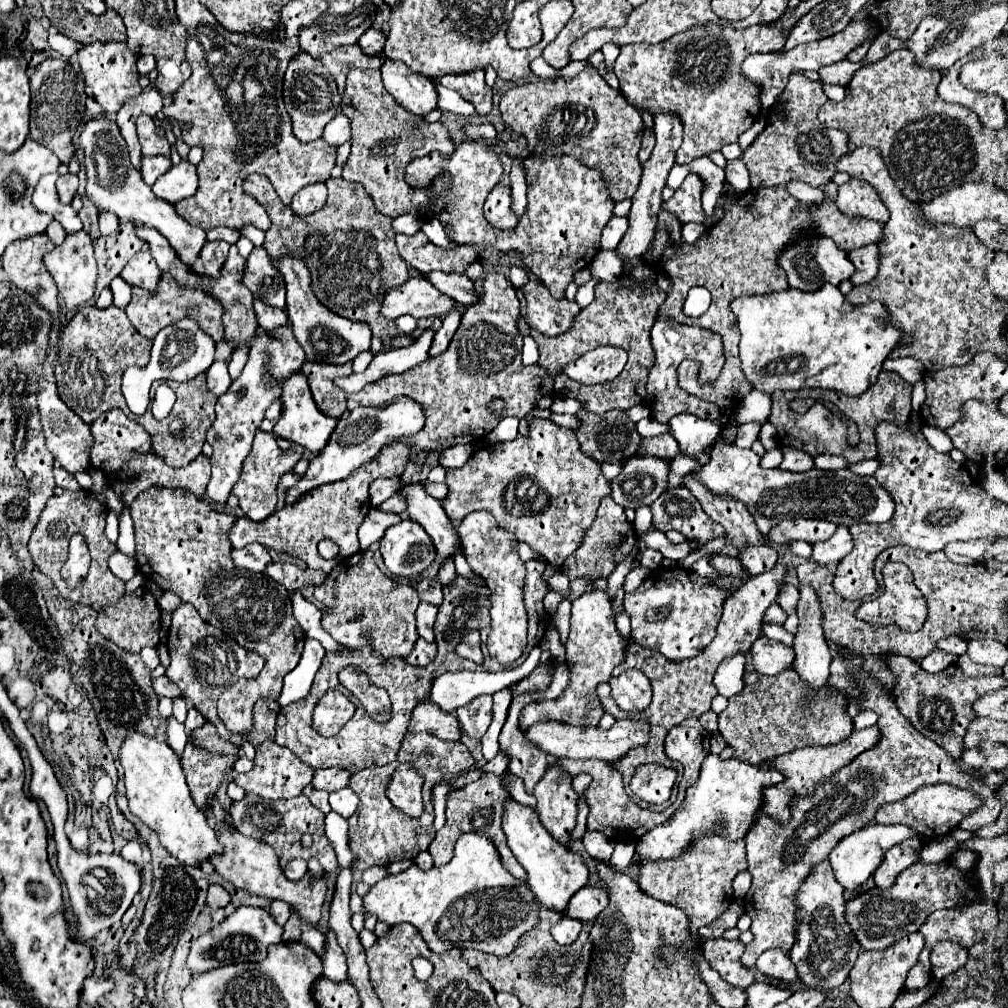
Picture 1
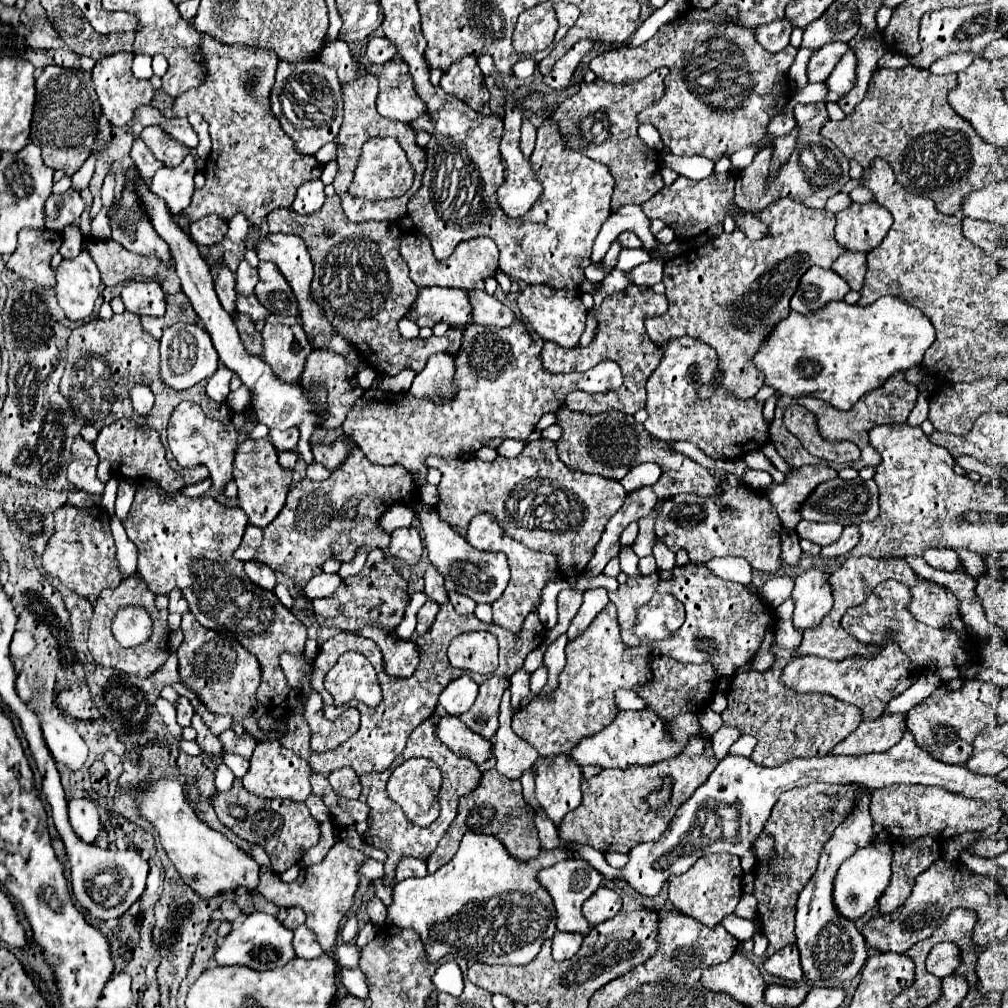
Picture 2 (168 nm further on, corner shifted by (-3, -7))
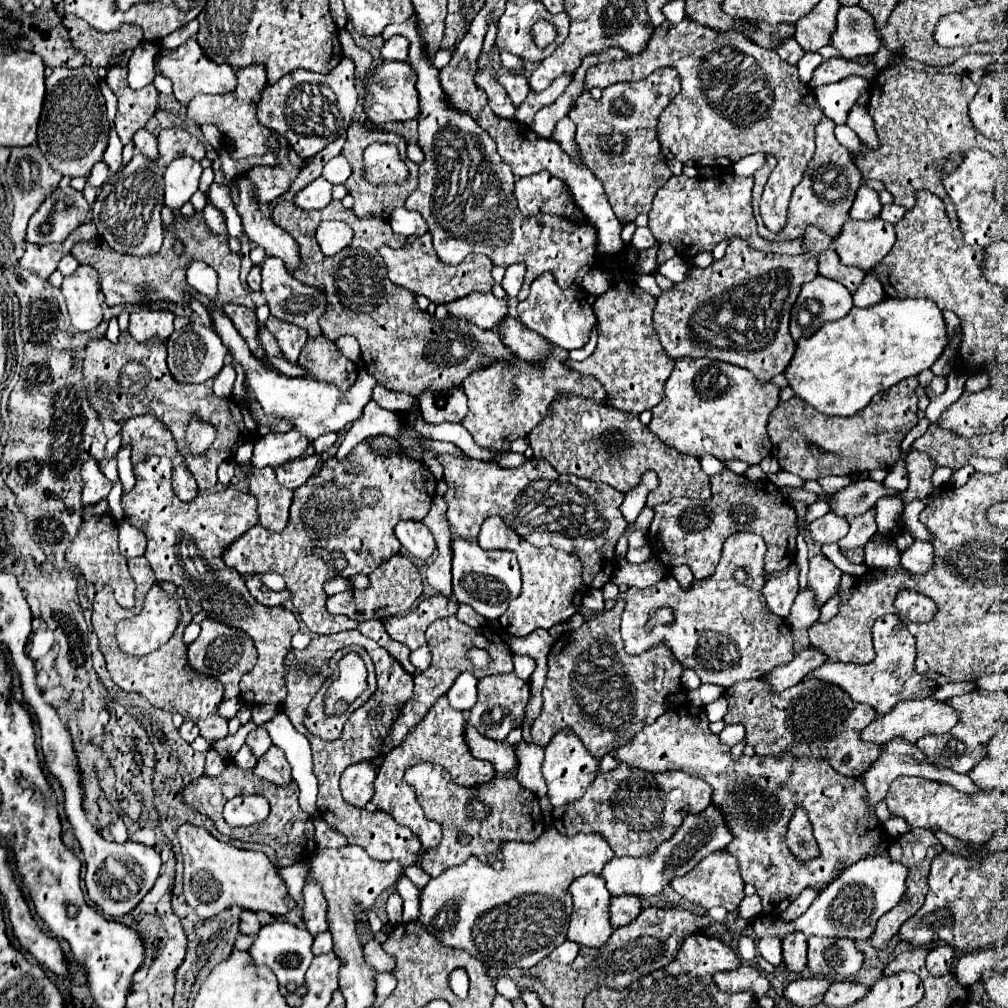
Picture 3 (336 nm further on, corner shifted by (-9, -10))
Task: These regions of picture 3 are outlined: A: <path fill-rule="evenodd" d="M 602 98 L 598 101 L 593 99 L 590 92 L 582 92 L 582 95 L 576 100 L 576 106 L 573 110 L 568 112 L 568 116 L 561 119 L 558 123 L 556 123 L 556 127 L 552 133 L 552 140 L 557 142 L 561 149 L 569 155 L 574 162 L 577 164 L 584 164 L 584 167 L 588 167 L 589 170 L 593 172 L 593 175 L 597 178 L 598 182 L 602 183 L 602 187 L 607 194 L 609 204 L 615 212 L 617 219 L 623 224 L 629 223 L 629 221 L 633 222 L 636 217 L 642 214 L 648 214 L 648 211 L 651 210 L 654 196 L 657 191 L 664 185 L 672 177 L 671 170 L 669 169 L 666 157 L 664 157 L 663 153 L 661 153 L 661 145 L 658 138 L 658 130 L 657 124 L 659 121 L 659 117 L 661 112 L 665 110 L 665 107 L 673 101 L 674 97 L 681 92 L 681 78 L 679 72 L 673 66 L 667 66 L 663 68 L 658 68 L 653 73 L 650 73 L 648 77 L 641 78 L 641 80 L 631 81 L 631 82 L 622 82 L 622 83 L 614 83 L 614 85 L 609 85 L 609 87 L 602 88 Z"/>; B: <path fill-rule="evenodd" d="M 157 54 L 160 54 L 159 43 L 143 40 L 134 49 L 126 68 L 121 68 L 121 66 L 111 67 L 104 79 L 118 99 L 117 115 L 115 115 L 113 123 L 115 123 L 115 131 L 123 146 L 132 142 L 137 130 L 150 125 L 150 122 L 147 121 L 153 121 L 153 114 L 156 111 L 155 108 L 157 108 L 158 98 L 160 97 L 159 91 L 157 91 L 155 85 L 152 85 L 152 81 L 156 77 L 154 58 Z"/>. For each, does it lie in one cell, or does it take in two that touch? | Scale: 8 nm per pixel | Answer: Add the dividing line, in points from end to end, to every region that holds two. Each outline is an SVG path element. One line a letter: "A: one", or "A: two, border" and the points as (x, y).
A: two, border (568, 116), (575, 126), (573, 140), (577, 145), (579, 160), (582, 163)
B: two, border (126, 68), (127, 82), (133, 89), (139, 89), (149, 83), (151, 84)

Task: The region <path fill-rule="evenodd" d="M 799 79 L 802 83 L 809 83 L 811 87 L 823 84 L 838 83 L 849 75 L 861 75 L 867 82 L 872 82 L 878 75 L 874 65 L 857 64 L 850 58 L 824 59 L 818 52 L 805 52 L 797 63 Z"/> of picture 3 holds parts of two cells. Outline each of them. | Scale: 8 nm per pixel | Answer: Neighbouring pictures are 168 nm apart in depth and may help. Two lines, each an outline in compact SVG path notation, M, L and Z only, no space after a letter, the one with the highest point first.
M805 52L803 57L797 63L799 79L802 83L809 83L814 75L814 71L821 65L824 58L818 52Z
M831 58L824 59L821 65L814 71L812 79L809 82L811 87L819 87L823 84L830 85L838 83L849 77L849 75L861 75L867 82L872 82L878 75L877 67L874 65L857 64L850 58Z

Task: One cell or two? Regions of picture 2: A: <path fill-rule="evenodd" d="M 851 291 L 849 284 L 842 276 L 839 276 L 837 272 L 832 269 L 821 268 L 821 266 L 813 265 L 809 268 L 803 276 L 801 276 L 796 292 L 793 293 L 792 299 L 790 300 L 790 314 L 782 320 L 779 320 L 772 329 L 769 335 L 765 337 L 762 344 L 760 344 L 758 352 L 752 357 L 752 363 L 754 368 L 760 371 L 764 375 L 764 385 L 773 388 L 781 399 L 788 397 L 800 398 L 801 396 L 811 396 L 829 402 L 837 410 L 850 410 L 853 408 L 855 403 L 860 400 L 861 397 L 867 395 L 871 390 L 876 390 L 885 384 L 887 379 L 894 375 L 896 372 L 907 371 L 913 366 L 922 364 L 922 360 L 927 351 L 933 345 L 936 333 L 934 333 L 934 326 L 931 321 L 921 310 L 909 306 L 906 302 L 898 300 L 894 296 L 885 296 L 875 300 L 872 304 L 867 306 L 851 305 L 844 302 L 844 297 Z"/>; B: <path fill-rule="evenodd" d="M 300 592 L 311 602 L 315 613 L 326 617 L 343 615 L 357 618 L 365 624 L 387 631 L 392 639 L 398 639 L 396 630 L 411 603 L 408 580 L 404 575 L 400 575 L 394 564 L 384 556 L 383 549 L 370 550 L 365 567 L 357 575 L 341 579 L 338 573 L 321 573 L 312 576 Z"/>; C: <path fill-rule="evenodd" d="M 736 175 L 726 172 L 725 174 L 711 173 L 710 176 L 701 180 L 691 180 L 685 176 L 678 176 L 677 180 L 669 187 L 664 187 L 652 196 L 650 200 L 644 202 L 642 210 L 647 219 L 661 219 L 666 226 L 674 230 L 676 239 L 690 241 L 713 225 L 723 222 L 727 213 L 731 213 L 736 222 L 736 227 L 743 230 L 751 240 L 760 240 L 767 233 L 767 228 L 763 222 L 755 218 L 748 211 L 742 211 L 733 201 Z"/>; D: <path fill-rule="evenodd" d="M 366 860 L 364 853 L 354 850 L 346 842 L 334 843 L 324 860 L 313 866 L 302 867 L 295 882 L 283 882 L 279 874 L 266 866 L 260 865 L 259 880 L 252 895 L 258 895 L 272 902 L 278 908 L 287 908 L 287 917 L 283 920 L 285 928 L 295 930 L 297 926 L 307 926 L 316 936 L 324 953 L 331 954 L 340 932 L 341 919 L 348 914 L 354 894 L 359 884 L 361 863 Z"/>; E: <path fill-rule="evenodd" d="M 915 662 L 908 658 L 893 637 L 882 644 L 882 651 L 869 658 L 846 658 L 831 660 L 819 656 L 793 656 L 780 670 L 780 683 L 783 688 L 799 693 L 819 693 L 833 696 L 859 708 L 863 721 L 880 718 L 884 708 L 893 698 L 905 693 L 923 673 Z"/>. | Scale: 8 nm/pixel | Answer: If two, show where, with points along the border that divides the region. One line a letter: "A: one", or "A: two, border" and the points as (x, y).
A: two, border (843, 300), (828, 301), (818, 309), (806, 313), (794, 309), (791, 311)
B: two, border (342, 579), (332, 594), (310, 601)
C: one
D: two, border (287, 909), (290, 906), (298, 906), (305, 916), (303, 925)
E: one

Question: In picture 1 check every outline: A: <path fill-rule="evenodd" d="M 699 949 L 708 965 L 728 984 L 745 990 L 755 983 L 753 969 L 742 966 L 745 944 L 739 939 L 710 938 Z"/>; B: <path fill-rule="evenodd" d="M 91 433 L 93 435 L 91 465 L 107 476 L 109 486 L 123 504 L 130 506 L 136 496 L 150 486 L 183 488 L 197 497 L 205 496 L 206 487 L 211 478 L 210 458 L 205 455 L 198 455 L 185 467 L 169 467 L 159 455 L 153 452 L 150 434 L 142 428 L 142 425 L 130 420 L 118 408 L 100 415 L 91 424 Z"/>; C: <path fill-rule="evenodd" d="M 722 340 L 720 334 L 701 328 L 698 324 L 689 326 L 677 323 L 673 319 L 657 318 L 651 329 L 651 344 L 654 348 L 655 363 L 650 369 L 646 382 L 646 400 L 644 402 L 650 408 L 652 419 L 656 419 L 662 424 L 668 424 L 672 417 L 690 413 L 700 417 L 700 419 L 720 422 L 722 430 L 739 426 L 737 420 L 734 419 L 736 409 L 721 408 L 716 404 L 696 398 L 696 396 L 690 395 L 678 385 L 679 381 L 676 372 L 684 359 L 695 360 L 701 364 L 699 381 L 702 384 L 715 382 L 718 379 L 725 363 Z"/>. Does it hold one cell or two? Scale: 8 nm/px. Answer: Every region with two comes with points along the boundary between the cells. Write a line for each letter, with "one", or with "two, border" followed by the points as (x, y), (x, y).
A: one
B: two, border (152, 452), (143, 453), (137, 451), (118, 472), (110, 472), (106, 475)
C: one

